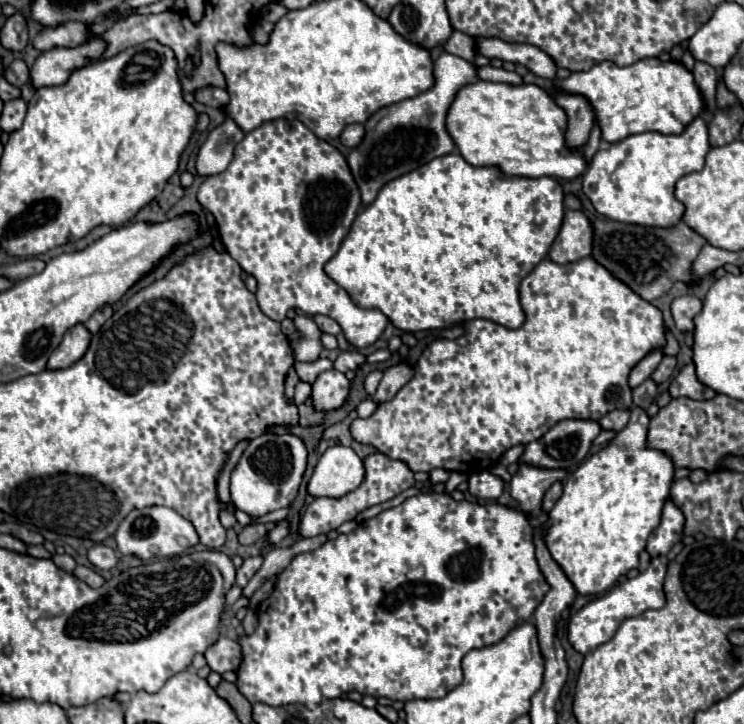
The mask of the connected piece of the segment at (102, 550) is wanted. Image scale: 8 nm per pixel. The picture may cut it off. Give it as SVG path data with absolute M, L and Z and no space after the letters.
M94 545L88 551L88 561L98 569L112 569L118 563L116 553L106 545Z

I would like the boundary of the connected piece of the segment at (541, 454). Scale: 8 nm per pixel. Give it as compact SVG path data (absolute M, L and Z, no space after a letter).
M564 419L562 423L556 423L550 431L546 431L546 435L542 435L542 439L536 439L532 443L526 445L524 455L518 461L536 465L536 467L544 467L544 469L566 469L572 471L574 467L578 467L586 453L592 447L592 441L598 437L598 433L602 431L598 421L592 419Z

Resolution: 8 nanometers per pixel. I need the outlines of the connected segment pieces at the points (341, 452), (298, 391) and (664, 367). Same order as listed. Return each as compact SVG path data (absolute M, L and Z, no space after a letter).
M344 445L328 447L306 485L312 497L342 497L354 491L364 479L362 459Z
M299 381L295 387L294 399L296 405L300 405L304 403L311 396L311 385L308 383L304 383Z
M664 357L662 363L656 367L656 371L652 373L652 379L660 385L664 381L670 379L670 375L674 373L674 367L676 367L676 357Z

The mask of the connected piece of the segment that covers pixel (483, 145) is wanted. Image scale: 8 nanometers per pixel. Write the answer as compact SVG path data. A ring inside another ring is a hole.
M478 81L466 85L458 91L450 111L448 111L448 133L452 135L460 155L474 167L498 167L502 177L552 177L572 181L580 177L588 169L588 161L584 159L582 149L566 147L566 127L568 119L562 107L554 103L554 99L536 85L506 85L492 81Z

